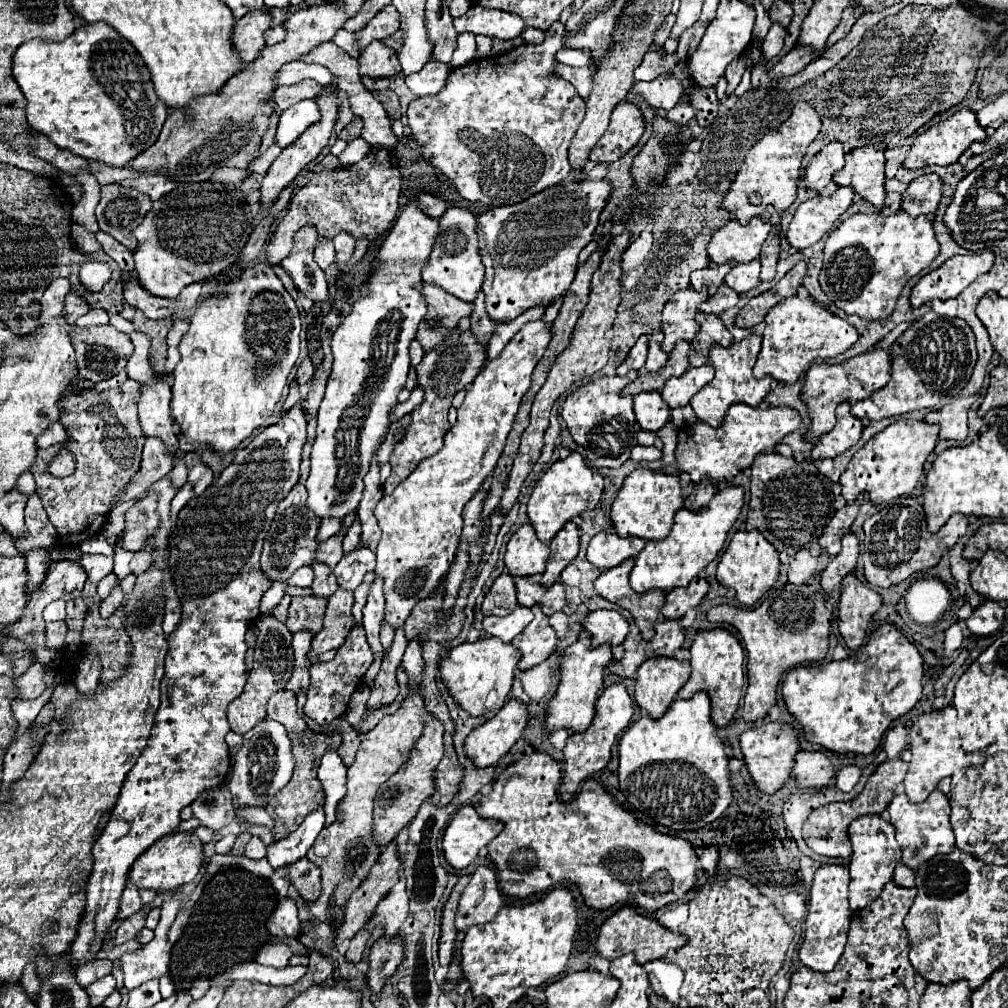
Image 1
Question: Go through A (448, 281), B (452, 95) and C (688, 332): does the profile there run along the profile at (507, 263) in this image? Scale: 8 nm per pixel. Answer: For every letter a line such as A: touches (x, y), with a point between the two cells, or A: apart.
A: touches (480, 252)
B: touches (528, 198)
C: apart

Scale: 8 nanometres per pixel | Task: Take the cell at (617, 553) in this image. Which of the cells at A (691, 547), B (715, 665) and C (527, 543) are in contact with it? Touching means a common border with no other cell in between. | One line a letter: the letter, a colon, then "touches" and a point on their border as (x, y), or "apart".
A: touches (641, 549)
B: apart
C: apart

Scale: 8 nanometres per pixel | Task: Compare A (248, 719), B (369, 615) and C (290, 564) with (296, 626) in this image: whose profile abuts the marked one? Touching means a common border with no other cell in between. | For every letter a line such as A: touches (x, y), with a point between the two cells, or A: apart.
A: touches (288, 628)
B: apart
C: apart

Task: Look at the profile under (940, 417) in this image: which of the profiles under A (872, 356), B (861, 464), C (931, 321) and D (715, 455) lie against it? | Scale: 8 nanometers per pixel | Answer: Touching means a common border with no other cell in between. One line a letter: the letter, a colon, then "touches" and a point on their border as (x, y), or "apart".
A: apart
B: touches (934, 423)
C: touches (944, 404)
D: apart

